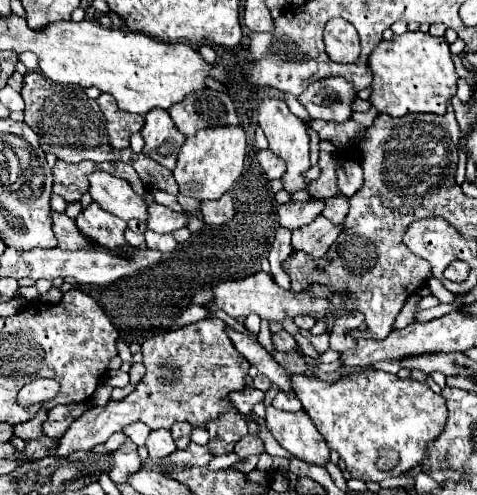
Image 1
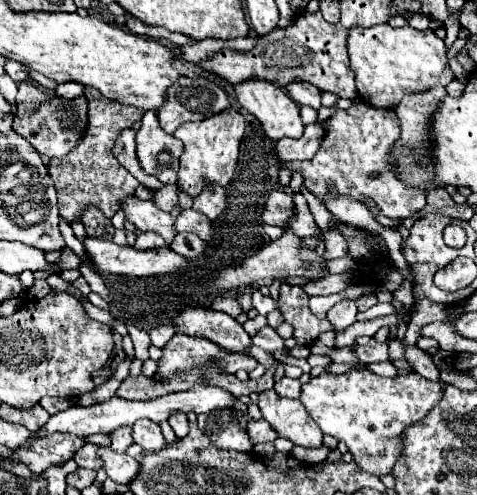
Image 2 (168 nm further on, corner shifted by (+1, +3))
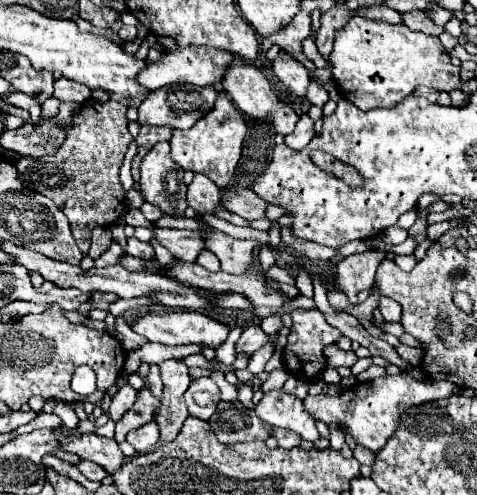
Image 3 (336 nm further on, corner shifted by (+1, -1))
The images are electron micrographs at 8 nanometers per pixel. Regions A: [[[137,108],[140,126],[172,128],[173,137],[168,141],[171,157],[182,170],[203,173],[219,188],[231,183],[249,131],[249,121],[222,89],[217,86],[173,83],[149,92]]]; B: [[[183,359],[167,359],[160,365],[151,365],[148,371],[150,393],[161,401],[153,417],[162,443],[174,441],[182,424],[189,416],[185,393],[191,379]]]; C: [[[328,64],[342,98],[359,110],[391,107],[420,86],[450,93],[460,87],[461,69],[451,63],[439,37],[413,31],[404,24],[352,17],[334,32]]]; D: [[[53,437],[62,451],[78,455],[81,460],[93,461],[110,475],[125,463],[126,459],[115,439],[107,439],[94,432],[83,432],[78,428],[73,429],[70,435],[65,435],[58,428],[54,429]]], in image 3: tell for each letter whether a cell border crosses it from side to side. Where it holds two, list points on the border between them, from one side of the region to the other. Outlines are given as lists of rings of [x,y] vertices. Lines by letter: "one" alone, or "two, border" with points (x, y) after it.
A: two, border (218, 88), (213, 106), (203, 116), (188, 128), (173, 130)
B: two, border (158, 365), (159, 376), (163, 384), (161, 402)
C: one
D: one

